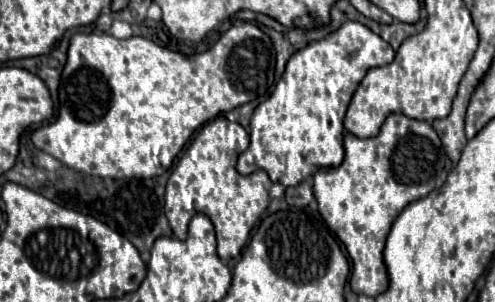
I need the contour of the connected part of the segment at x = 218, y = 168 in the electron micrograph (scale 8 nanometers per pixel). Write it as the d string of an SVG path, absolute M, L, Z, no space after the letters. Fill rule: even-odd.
M224 116L200 128L190 148L172 170L165 189L165 215L178 240L186 238L186 228L194 214L206 214L216 228L218 256L226 260L240 256L252 228L270 202L268 188L272 186L264 170L256 170L250 176L236 172L236 160L248 148L248 142L248 132L238 122L230 122Z

